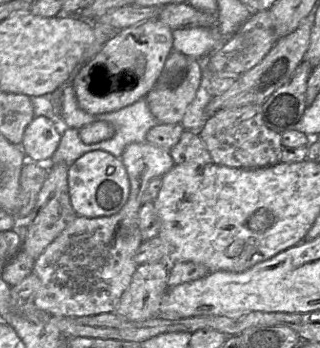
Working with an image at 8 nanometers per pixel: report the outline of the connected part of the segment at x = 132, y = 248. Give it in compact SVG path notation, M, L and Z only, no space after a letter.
M148 141L127 145L120 159L130 183L126 204L111 216L77 216L39 255L32 272L40 280L40 288L32 297L32 303L37 309L63 317L112 313L130 285L138 267L135 255L144 242L138 221L143 193L153 178L161 178L175 163L169 151Z

